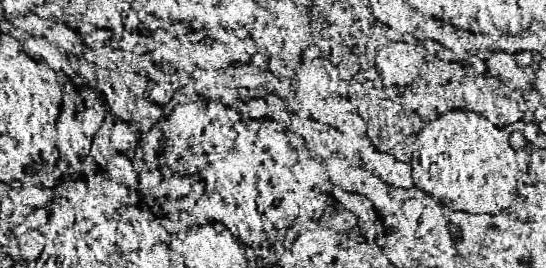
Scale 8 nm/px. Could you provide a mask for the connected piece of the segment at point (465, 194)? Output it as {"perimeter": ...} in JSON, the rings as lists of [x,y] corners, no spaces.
{"perimeter":[[[461,109],[447,111],[419,131],[411,157],[411,177],[415,189],[433,195],[453,211],[493,215],[505,209],[517,193],[515,149],[509,137],[481,115]]]}

